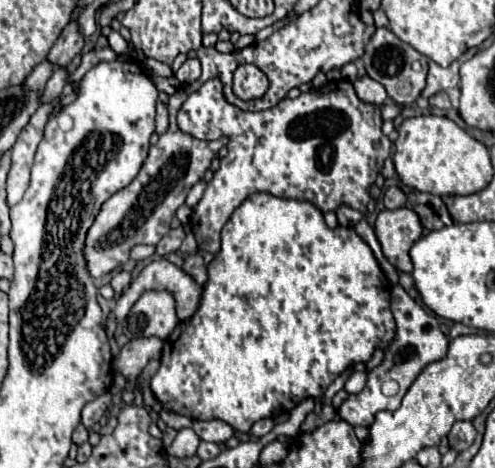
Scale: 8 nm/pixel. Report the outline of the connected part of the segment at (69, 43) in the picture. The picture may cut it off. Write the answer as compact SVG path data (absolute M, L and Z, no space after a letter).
M71 19L71 23L63 29L57 43L49 51L47 59L53 61L55 65L69 65L71 59L83 51L83 45L85 45L85 37L79 29L79 19Z

